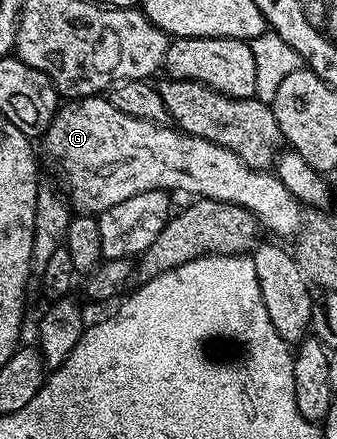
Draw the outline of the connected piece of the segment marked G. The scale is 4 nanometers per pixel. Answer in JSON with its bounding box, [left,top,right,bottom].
[41,96,304,239]

